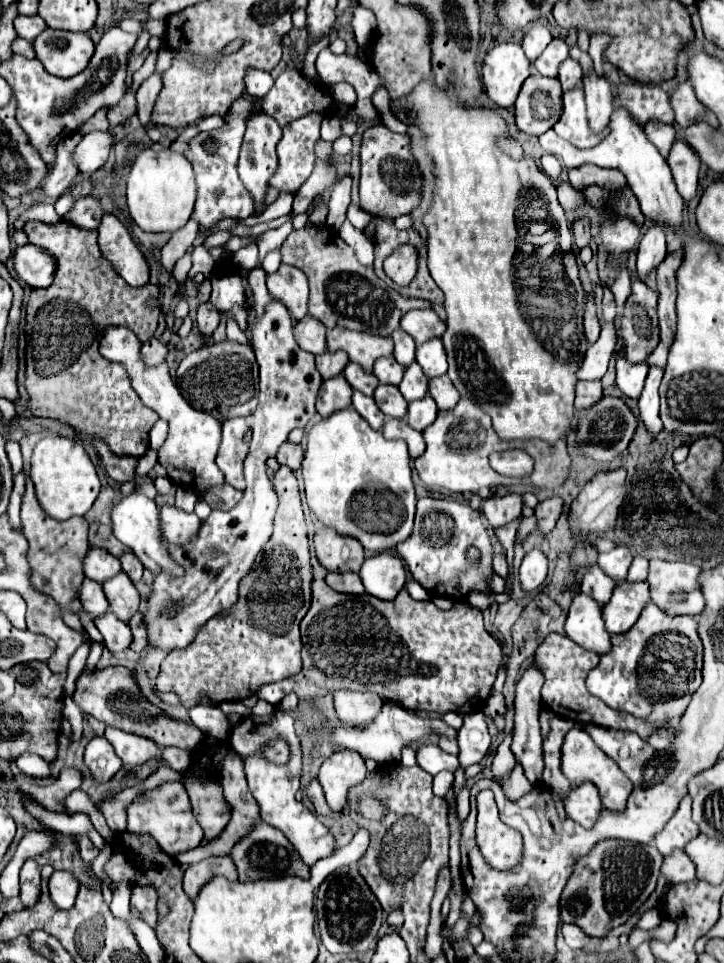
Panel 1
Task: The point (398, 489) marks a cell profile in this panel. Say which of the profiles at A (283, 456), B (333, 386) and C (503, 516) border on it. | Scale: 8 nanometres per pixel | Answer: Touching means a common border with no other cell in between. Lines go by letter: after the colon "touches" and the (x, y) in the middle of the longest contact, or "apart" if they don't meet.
A: touches (302, 459)
B: touches (337, 411)
C: apart

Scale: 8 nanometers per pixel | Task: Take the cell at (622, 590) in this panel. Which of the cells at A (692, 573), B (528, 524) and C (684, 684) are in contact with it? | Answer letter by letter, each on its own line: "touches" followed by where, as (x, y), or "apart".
A: touches (649, 590)
B: apart
C: touches (633, 624)

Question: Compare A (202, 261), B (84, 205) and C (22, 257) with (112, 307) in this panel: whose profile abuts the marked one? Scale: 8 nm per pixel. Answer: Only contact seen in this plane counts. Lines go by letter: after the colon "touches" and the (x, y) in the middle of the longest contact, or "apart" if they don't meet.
A: apart
B: touches (77, 226)
C: touches (42, 246)

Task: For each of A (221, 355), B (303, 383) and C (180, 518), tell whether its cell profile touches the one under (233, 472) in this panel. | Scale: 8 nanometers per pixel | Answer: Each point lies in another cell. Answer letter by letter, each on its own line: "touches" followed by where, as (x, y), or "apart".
A: touches (235, 417)
B: touches (243, 470)
C: apart

